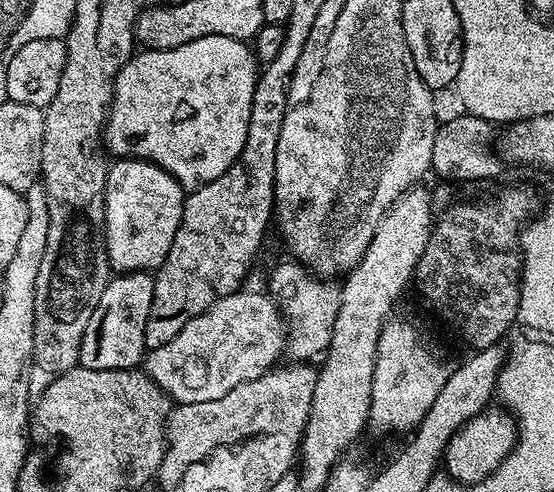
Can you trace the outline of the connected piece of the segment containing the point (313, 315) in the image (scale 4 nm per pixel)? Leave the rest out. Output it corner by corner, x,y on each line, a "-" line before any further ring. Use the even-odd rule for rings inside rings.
288,258
272,272
268,280
267,295
276,301
276,307
282,310
282,319
286,325
284,352
292,362
312,362
323,357
330,346
334,334
334,321
338,319
340,288
335,283
308,271
303,264

